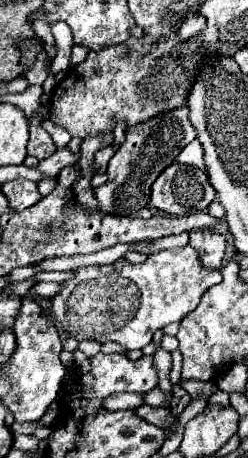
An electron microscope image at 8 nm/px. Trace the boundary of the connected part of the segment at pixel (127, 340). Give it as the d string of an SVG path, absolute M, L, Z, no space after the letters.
M186 245L154 253L140 265L120 259L110 265L90 265L74 269L72 277L60 283L60 291L50 299L48 315L52 317L56 327L64 329L66 335L74 337L76 341L92 339L98 341L100 345L106 341L114 341L120 343L124 349L142 349L152 341L156 329L162 329L174 321L182 321L200 303L206 289L220 281L222 281L220 271L204 269L196 251L190 245Z

